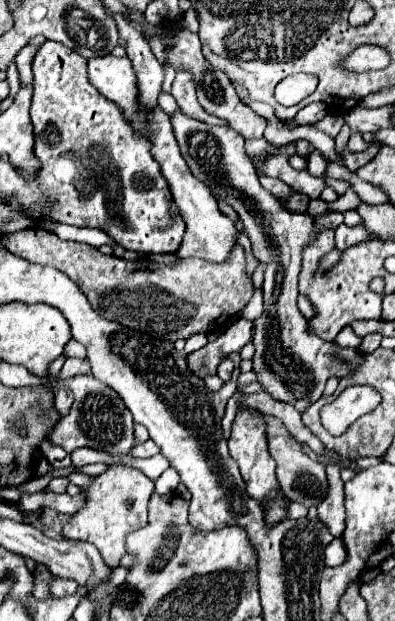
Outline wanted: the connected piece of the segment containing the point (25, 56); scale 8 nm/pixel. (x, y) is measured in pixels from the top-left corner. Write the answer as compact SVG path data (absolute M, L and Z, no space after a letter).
M28 44L16 56L16 66L18 66L18 74L20 74L20 82L22 84L32 84L32 60L34 60L38 48L40 46Z

